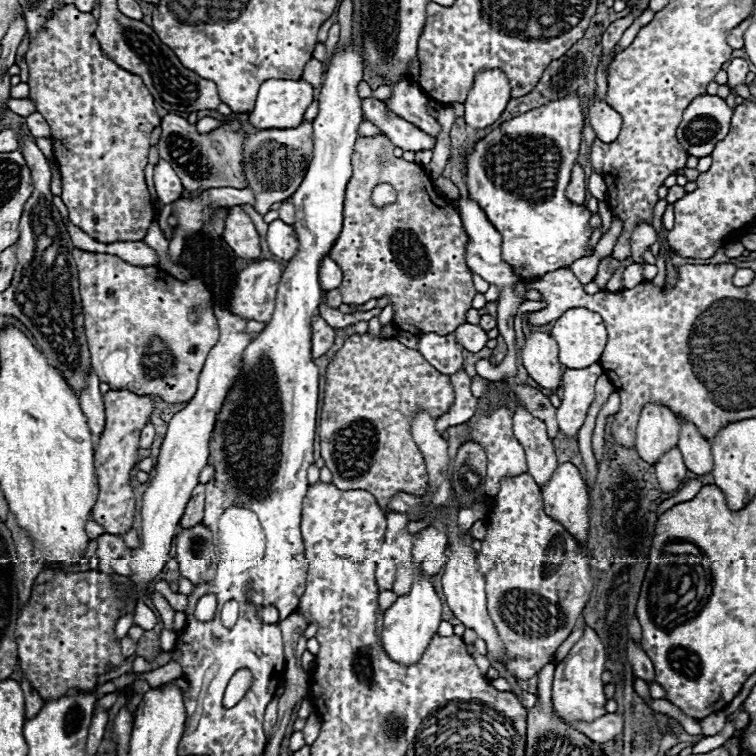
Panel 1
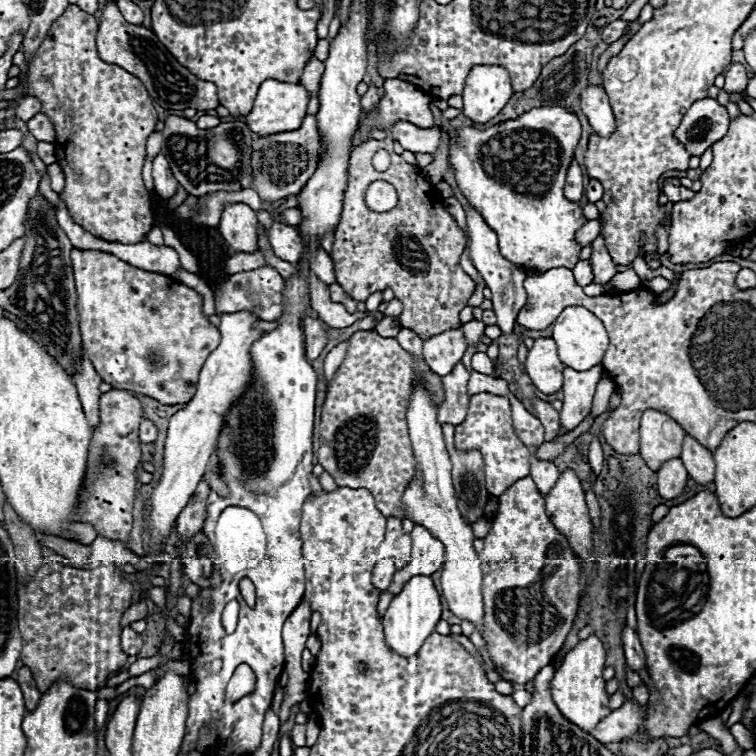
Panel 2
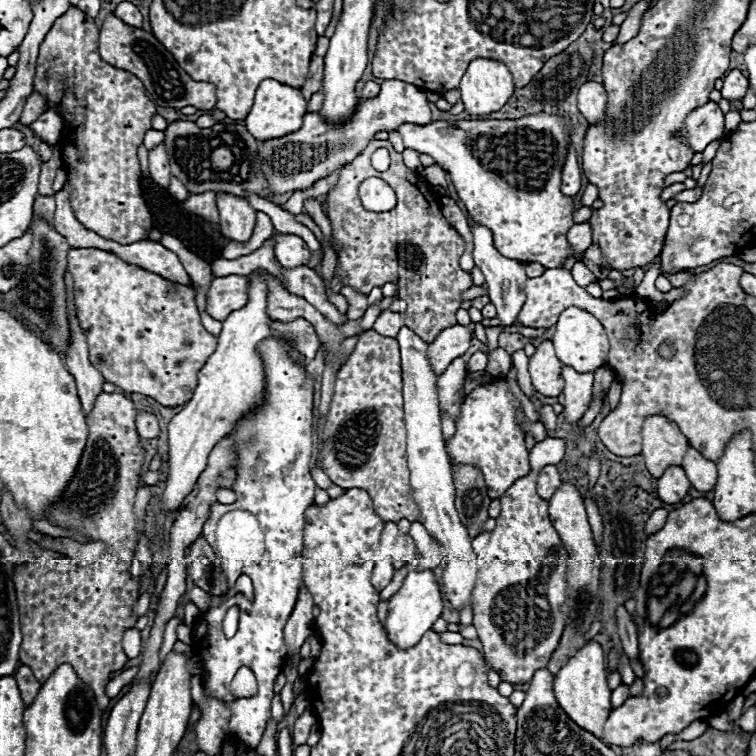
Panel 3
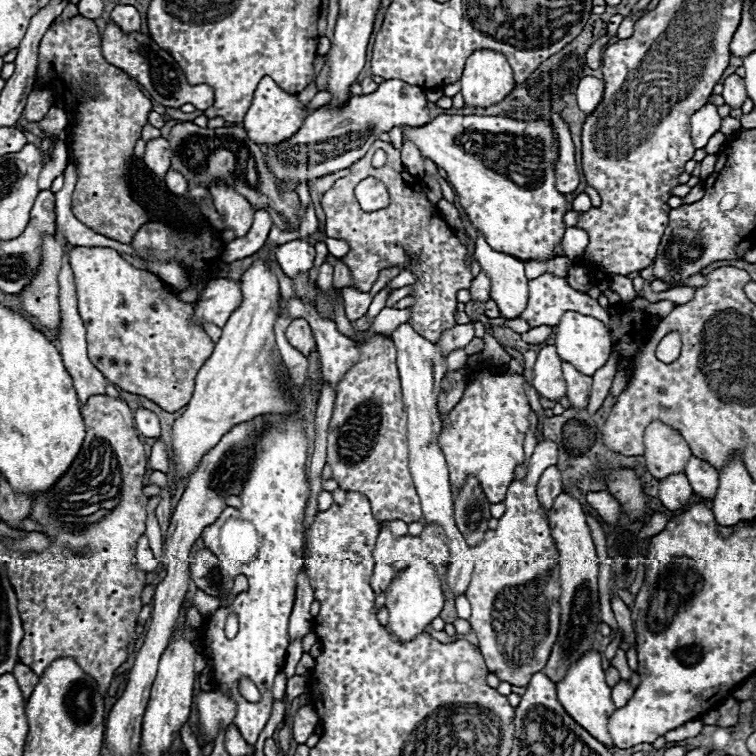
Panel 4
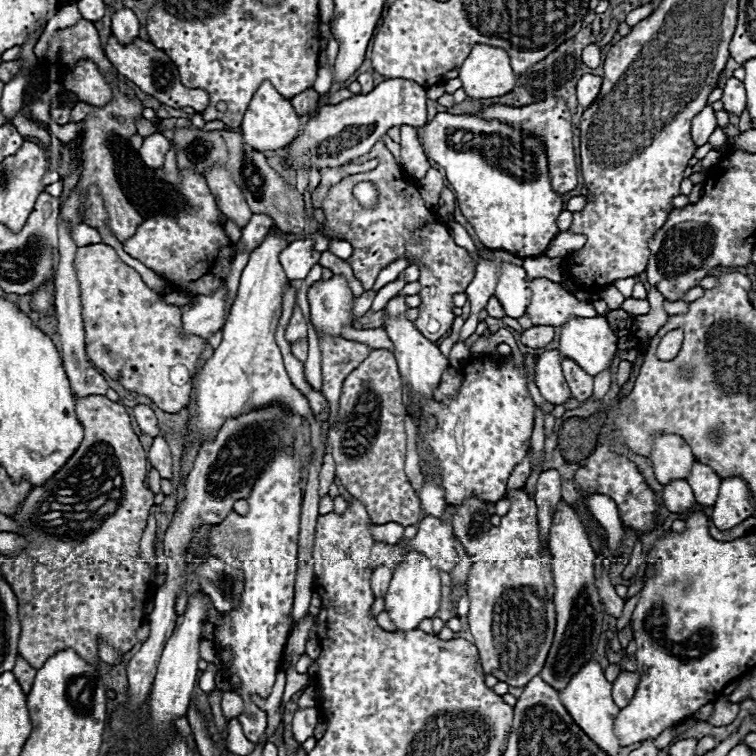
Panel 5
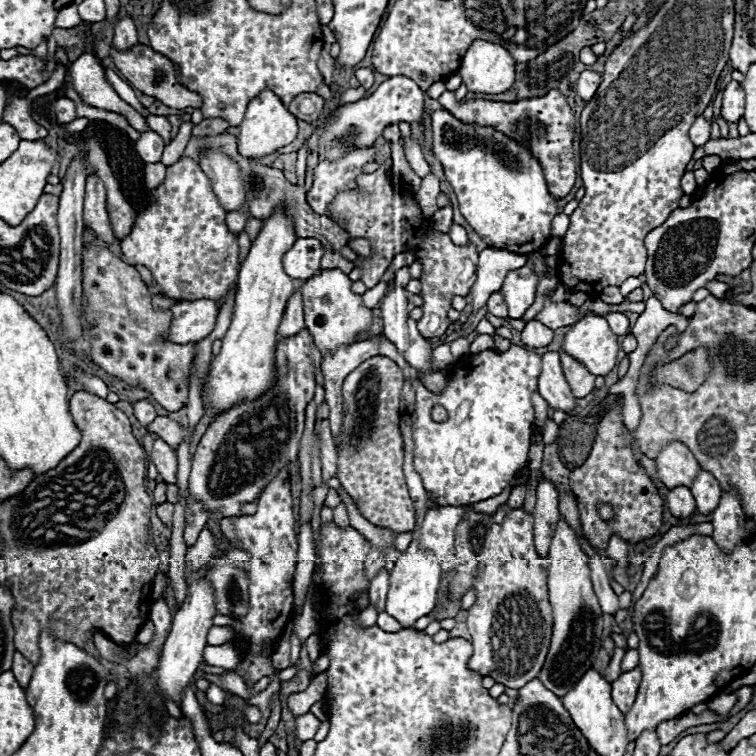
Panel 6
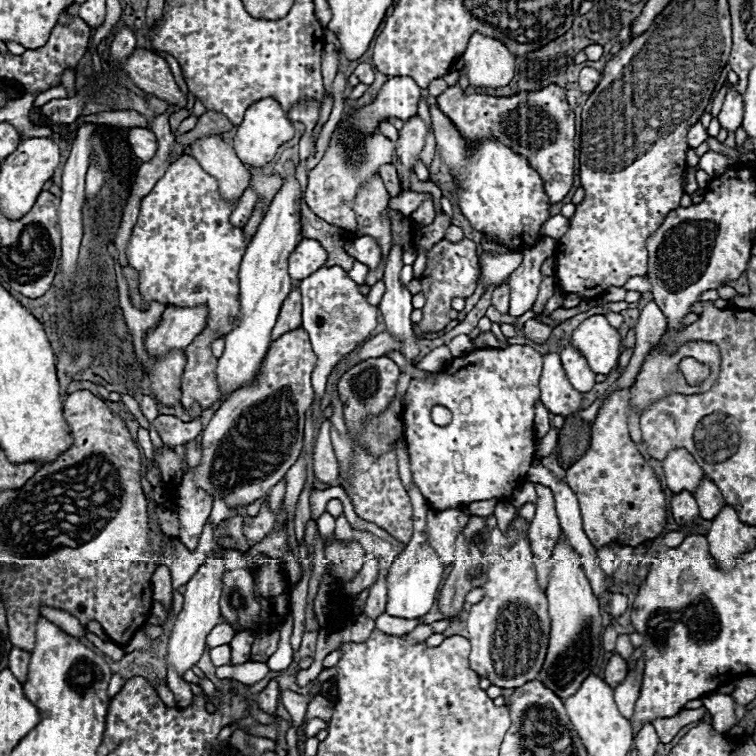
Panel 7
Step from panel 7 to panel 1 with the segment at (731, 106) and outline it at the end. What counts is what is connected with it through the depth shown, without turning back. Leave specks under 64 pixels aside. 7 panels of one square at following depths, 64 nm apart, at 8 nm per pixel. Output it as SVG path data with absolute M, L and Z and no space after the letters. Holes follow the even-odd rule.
M732 58L726 72L728 72L728 88L736 88L738 84L746 84L748 62L742 58Z

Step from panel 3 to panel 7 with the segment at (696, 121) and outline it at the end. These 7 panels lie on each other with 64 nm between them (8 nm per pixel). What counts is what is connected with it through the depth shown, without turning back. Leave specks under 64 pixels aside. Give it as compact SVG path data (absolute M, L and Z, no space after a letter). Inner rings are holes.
M700 122L694 124L694 126L690 128L690 132L688 132L688 144L690 144L692 148L700 146L706 138L708 138L708 134L706 134L706 130L704 130L704 126L702 126Z

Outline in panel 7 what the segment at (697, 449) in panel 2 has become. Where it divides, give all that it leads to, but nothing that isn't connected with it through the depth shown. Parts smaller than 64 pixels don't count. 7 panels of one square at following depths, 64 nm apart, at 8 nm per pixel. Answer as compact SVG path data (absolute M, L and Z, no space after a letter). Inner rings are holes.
M702 480L700 488L694 492L694 498L700 506L700 514L704 520L714 520L718 516L718 512L726 506L720 490L716 488L716 484L712 480Z

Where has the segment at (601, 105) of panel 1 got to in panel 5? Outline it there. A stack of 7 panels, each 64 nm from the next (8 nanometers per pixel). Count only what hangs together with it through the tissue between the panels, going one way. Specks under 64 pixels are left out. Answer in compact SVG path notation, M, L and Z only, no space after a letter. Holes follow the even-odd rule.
M584 74L576 86L576 96L578 96L578 102L588 108L598 92L600 92L600 86L602 86L602 76L596 76L596 74Z

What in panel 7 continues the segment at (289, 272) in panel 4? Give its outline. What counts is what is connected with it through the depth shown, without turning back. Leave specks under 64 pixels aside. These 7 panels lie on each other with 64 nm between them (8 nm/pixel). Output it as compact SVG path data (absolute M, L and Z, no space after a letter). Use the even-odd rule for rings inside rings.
M304 238L296 246L296 250L290 254L288 272L294 280L302 280L302 278L310 276L310 272L316 272L318 268L322 268L326 258L328 258L328 252L320 246L318 240Z

